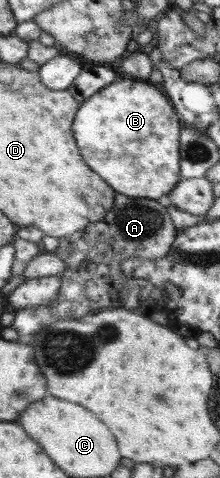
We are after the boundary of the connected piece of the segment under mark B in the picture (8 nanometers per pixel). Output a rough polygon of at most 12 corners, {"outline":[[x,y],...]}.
{"outline":[[114,81],[72,131],[114,191],[181,181],[179,116],[148,81]]}

